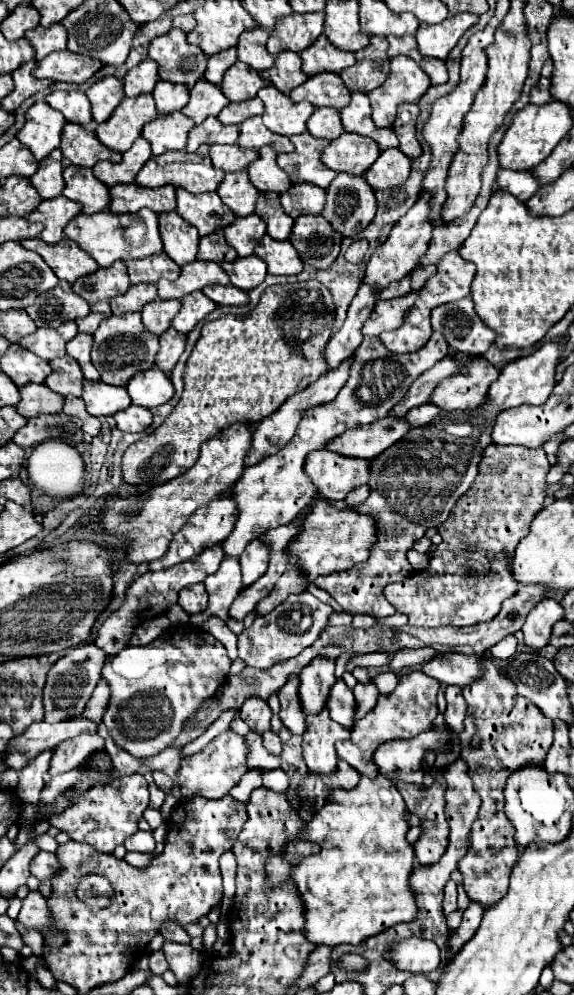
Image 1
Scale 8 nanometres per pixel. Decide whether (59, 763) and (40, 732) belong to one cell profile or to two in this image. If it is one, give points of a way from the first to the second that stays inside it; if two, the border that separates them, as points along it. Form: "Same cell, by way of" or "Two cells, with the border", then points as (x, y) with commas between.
Two cells, with the border (53, 750), (55, 749), (55, 747), (57, 747), (57, 745), (60, 745), (63, 741), (74, 739), (75, 737), (82, 735), (83, 733), (96, 734)

